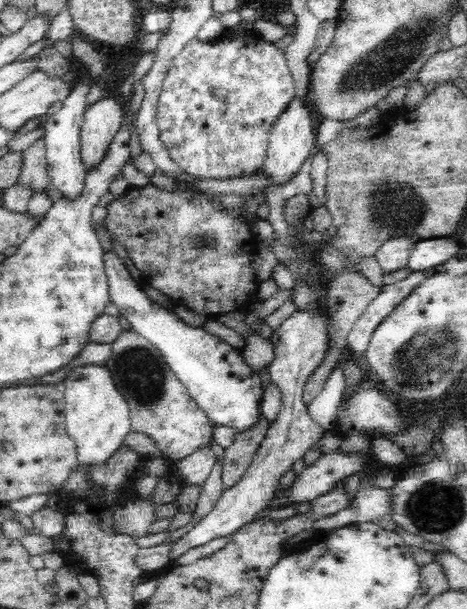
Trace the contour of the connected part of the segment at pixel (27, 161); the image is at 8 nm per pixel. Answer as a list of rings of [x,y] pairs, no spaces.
[[[42,138],[34,141],[26,150],[22,151],[22,169],[16,184],[28,186],[34,193],[50,187],[46,144]]]

